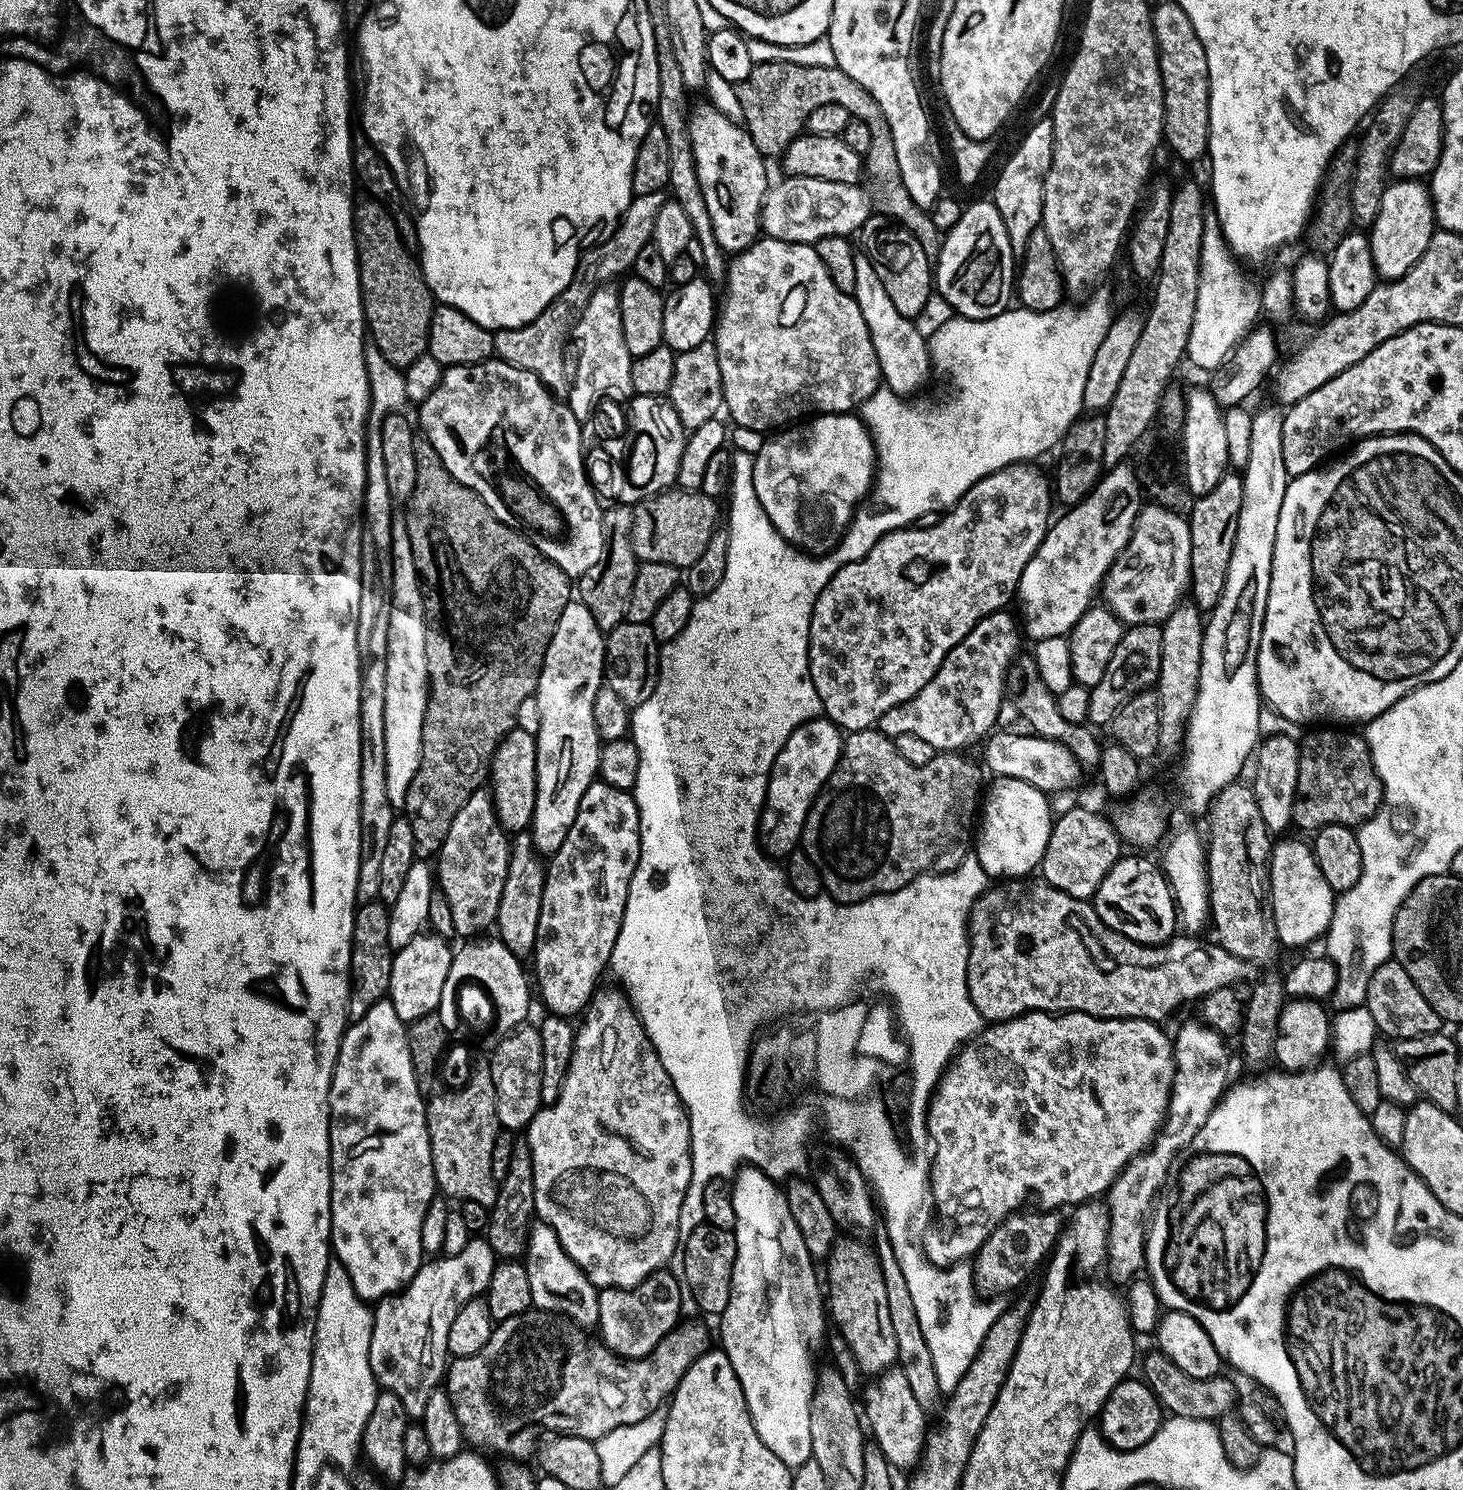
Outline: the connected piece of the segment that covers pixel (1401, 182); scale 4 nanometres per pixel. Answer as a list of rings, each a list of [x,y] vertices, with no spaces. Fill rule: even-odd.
[[[1403,178],[1389,183],[1388,189],[1382,194],[1382,210],[1378,210],[1378,218],[1370,225],[1377,277],[1384,282],[1402,278],[1402,274],[1410,271],[1424,257],[1426,246],[1430,246],[1430,238],[1437,228],[1427,183]]]

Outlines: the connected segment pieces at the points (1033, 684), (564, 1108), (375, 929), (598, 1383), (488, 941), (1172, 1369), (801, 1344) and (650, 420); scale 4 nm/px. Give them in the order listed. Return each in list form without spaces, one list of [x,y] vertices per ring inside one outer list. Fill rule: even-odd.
[[[1032,654],[1017,656],[1008,668],[1006,696],[1010,704],[1016,707],[1017,714],[1032,727],[1029,729],[1035,735],[1047,740],[1057,740],[1062,746],[1066,746],[1066,750],[1070,750],[1070,754],[1074,754],[1074,758],[1080,763],[1081,769],[1095,769],[1099,765],[1102,744],[1101,741],[1096,741],[1096,736],[1092,733],[1095,731],[1087,723],[1075,724],[1066,722],[1066,718],[1062,718],[1062,713],[1058,711],[1056,694],[1043,681],[1038,664]]]
[[[619,987],[604,988],[593,995],[588,1003],[582,1019],[576,1029],[574,1054],[570,1058],[570,1066],[566,1070],[566,1082],[562,1082],[562,1094],[547,1106],[541,1107],[540,1113],[534,1117],[526,1129],[528,1149],[534,1162],[534,1206],[536,1216],[543,1223],[552,1227],[558,1234],[558,1242],[562,1242],[562,1250],[586,1274],[588,1281],[596,1289],[601,1288],[633,1288],[642,1282],[651,1272],[659,1272],[672,1255],[677,1255],[681,1243],[678,1234],[678,1213],[682,1211],[682,1198],[686,1198],[686,1190],[692,1177],[692,1139],[690,1138],[690,1122],[688,1111],[680,1100],[678,1090],[674,1090],[674,1082],[670,1074],[666,1074],[666,1066],[658,1058],[638,1014],[632,1008],[627,996]]]
[[[379,899],[359,905],[354,918],[354,934],[352,935],[352,974],[350,994],[348,995],[349,1021],[362,1018],[370,1006],[385,999],[390,990],[390,970],[394,949],[390,946],[390,914],[389,905],[381,904]]]
[[[539,1310],[514,1314],[514,1318],[499,1321],[493,1327],[490,1342],[486,1342],[482,1350],[469,1357],[455,1358],[446,1368],[446,1391],[450,1402],[454,1402],[454,1414],[458,1414],[458,1426],[462,1426],[465,1441],[481,1453],[497,1452],[500,1458],[512,1458],[520,1454],[516,1452],[527,1450],[532,1440],[528,1432],[536,1432],[539,1428],[545,1428],[548,1434],[577,1436],[595,1442],[610,1434],[610,1430],[618,1430],[618,1426],[642,1422],[646,1414],[671,1397],[692,1363],[709,1351],[707,1326],[692,1319],[696,1318],[677,1324],[658,1346],[654,1346],[650,1355],[640,1360],[621,1359],[603,1342],[587,1344],[585,1333],[579,1327],[560,1322],[556,1328],[557,1321]]]
[[[480,936],[468,941],[461,949],[458,948],[451,960],[450,972],[446,976],[446,983],[442,988],[442,998],[440,999],[436,1015],[448,1031],[455,1031],[455,1005],[452,1004],[452,988],[456,988],[456,980],[464,980],[464,976],[476,976],[476,980],[484,980],[488,988],[492,988],[492,995],[498,996],[498,1003],[501,1008],[501,1027],[519,1027],[529,1016],[530,980],[524,974],[521,966],[521,959],[505,946],[501,940],[492,936]]]
[[[1158,1350],[1143,1353],[1144,1373],[1142,1379],[1150,1386],[1150,1390],[1160,1399],[1160,1407],[1165,1413],[1181,1416],[1182,1418],[1194,1418],[1195,1420],[1219,1421],[1221,1416],[1233,1411],[1237,1407],[1236,1384],[1232,1380],[1227,1380],[1224,1374],[1211,1376],[1210,1378],[1190,1378],[1190,1374],[1178,1370],[1166,1354]]]
[[[751,1166],[741,1167],[731,1185],[736,1219],[736,1257],[730,1302],[718,1320],[719,1347],[730,1358],[734,1374],[738,1374],[758,1438],[762,1438],[762,1442],[766,1442],[766,1446],[770,1446],[770,1450],[774,1450],[774,1454],[778,1454],[791,1470],[812,1459],[810,1414],[818,1371],[817,1365],[812,1365],[812,1348],[819,1344],[821,1347],[826,1336],[826,1300],[822,1295],[821,1281],[820,1284],[816,1281],[817,1265],[806,1250],[806,1242],[802,1242],[802,1234],[798,1234],[794,1214],[790,1214],[790,1206],[784,1197],[784,1188],[762,1170]]]
[[[633,395],[630,401],[632,409],[626,413],[629,424],[640,428],[644,436],[640,436],[640,448],[636,448],[636,464],[640,468],[630,468],[628,484],[612,490],[610,502],[635,506],[649,496],[657,496],[659,492],[671,489],[676,484],[678,462],[682,462],[682,450],[686,439],[686,429],[678,418],[674,406],[663,396],[638,396]]]

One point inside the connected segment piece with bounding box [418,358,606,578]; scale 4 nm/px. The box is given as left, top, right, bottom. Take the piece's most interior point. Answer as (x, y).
(499, 431)

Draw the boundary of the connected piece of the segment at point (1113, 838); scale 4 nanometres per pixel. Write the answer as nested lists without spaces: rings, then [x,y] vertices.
[[[1077,806],[1055,817],[1050,842],[1038,872],[1050,886],[1079,900],[1091,901],[1102,878],[1116,865],[1122,855],[1122,841],[1111,819],[1099,816],[1088,808]]]

